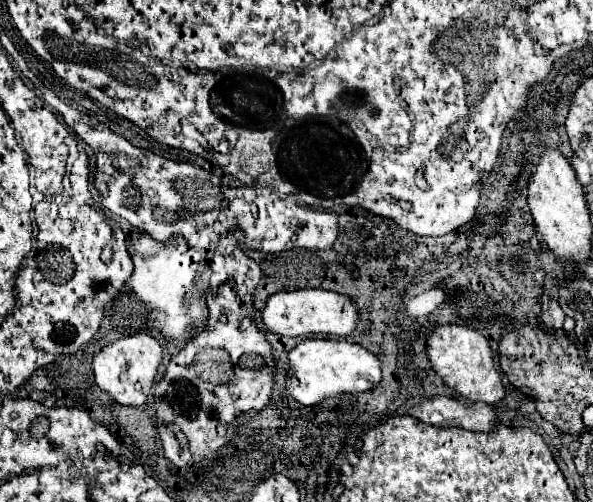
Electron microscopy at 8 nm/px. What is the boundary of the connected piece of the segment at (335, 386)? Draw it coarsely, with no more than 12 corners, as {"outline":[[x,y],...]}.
{"outline":[[304,339],[288,353],[298,403],[372,389],[374,353],[342,339]]}

